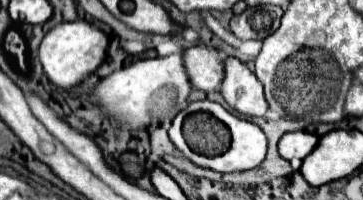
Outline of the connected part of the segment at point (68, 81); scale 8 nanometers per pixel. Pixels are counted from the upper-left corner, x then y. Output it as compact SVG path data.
M85 20L61 22L59 26L53 26L45 34L45 38L39 46L39 60L43 64L47 78L55 86L67 90L67 88L79 84L85 76L89 76L91 72L95 72L99 68L99 64L105 60L107 44L109 44L109 38L99 28L95 28L93 24L89 24Z

